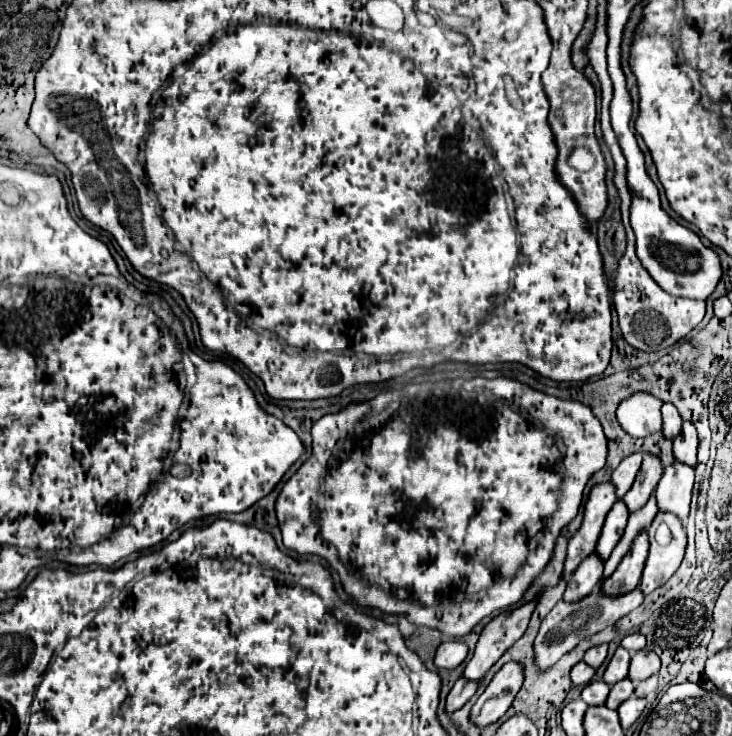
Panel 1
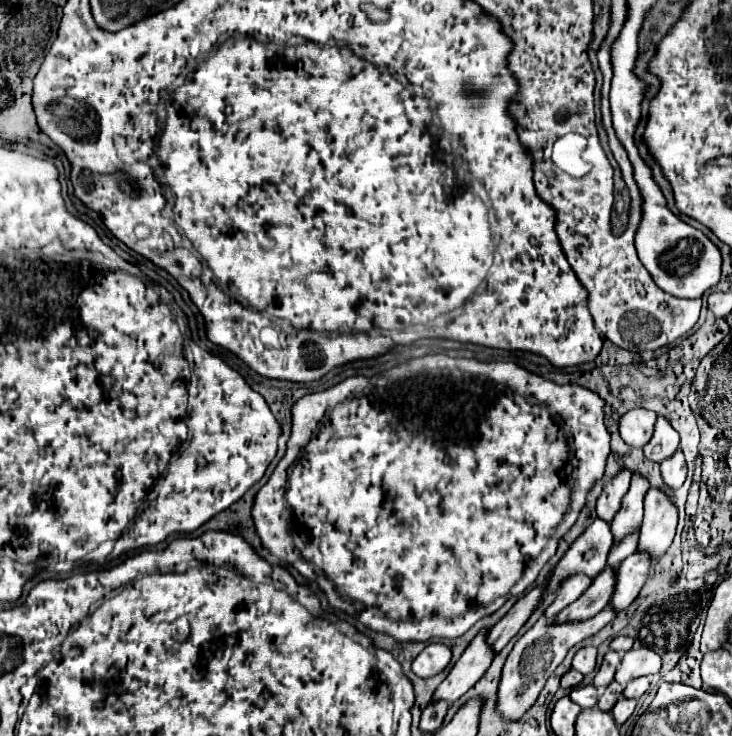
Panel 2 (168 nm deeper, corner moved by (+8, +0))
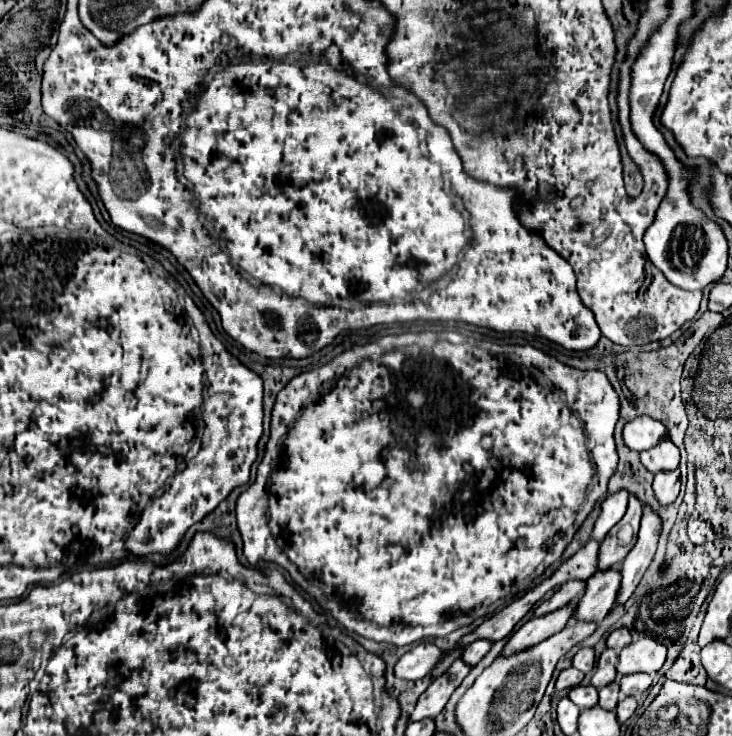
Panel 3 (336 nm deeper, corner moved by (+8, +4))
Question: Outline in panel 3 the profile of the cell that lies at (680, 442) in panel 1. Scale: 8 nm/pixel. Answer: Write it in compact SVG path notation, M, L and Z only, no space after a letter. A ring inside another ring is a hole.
M680 469L660 471L654 477L654 493L662 505L670 505L680 493Z

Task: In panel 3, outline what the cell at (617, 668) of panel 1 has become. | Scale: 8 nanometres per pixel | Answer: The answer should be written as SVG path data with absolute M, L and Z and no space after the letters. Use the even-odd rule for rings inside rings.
M604 649L604 653L600 655L596 669L594 669L594 677L592 677L592 685L596 689L608 685L614 681L616 677L616 663L618 663L618 655L614 649Z

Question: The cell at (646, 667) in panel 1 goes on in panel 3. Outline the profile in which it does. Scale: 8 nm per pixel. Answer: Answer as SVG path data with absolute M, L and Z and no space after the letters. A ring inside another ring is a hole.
M652 637L638 639L620 651L618 679L630 673L656 673L666 661L666 647Z

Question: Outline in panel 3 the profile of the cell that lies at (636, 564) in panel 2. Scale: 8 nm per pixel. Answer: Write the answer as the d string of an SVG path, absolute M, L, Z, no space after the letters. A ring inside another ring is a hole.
M610 567L608 571L596 571L586 583L586 593L580 599L580 607L576 607L574 619L600 623L616 607L622 575Z

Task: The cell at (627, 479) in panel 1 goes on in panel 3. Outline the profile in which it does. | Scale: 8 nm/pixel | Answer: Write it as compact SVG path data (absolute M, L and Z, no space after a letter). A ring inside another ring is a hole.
M616 491L612 495L608 495L602 505L600 505L600 515L596 519L596 527L592 531L592 539L602 541L604 535L624 517L626 513L626 503L628 503L628 491Z

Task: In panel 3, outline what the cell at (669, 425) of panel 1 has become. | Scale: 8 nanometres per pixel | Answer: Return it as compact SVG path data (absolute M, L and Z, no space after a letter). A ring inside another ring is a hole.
M664 435L656 447L652 447L650 451L642 451L640 453L640 459L642 459L642 465L656 473L656 471L664 471L664 469L676 469L678 467L678 461L680 461L680 453L678 453L678 447L672 443L670 435Z

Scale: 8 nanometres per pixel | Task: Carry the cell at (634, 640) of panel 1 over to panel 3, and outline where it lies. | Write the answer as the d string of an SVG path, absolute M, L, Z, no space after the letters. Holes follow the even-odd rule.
M622 627L622 629L616 629L616 631L612 631L612 633L610 633L610 637L608 637L606 645L608 645L610 649L614 649L614 651L622 651L630 641L632 641L630 631Z

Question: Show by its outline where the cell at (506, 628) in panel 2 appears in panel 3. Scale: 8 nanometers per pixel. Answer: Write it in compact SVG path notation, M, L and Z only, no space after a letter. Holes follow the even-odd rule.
M476 639L474 643L468 645L468 649L464 649L462 659L466 659L468 665L476 665L490 649L492 649L492 641L490 639Z

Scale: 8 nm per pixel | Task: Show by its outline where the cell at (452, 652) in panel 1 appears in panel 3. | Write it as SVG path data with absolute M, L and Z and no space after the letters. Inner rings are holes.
M430 641L420 643L400 657L400 661L394 667L394 673L400 679L410 679L410 681L422 679L436 667L440 657L442 649L438 649L434 643Z

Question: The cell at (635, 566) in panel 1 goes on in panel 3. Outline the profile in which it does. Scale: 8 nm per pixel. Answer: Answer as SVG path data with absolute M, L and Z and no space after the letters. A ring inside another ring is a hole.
M568 603L566 607L556 609L554 613L530 619L518 631L514 631L514 635L510 637L510 641L504 647L502 655L524 651L524 649L528 649L528 647L532 647L532 645L548 639L550 635L558 633L560 629L564 629L570 623L570 619L576 613L576 607L578 607L578 603Z

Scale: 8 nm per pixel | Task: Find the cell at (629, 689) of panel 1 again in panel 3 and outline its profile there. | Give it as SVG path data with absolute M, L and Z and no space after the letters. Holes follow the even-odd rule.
M614 681L614 683L606 685L606 687L602 687L598 693L600 693L598 705L602 709L614 709L616 703L618 703L618 699L620 699L620 685L618 685L618 681Z

